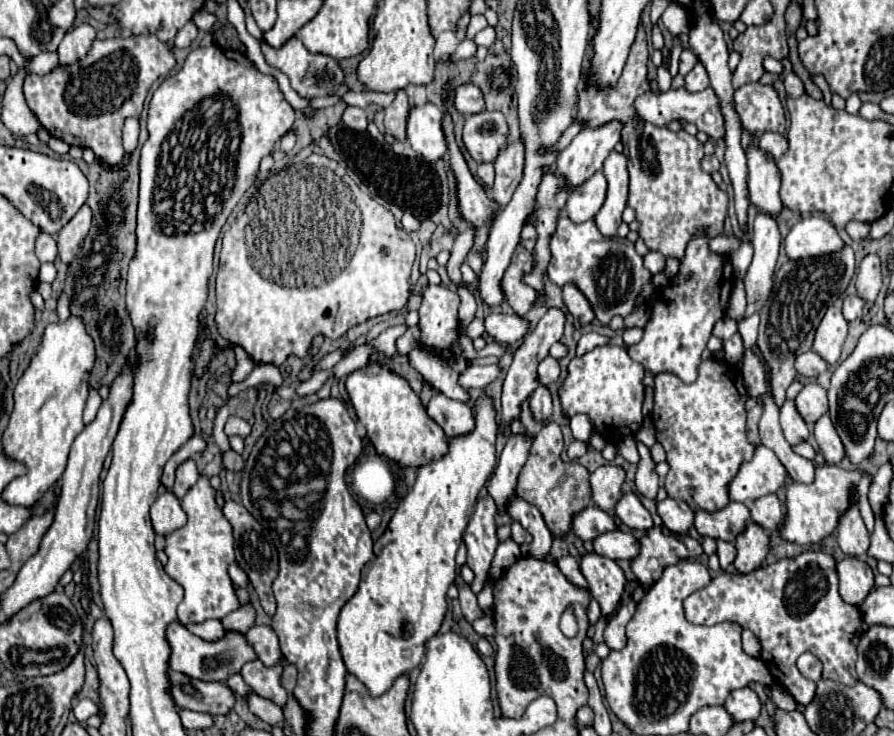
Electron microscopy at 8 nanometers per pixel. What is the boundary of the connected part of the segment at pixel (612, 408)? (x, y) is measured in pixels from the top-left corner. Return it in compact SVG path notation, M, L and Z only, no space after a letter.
M596 346L580 358L574 358L568 366L568 378L560 386L560 400L564 414L570 418L578 412L590 416L594 428L608 440L620 442L626 436L634 436L642 424L642 400L644 400L644 376L642 364L634 362L626 348L620 346Z

